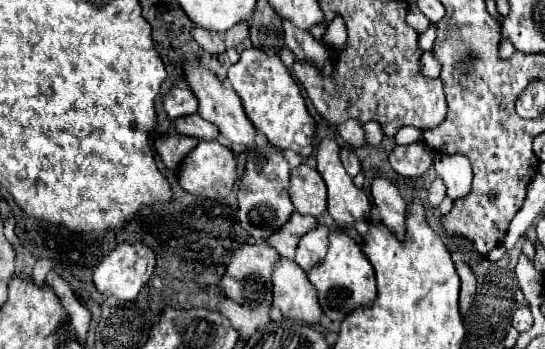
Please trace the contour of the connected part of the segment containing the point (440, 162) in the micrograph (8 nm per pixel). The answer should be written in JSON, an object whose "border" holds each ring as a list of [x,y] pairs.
{"border":[[[436,155],[434,169],[436,169],[438,177],[444,181],[450,199],[460,199],[460,197],[468,195],[468,191],[472,187],[472,167],[466,157]]]}

